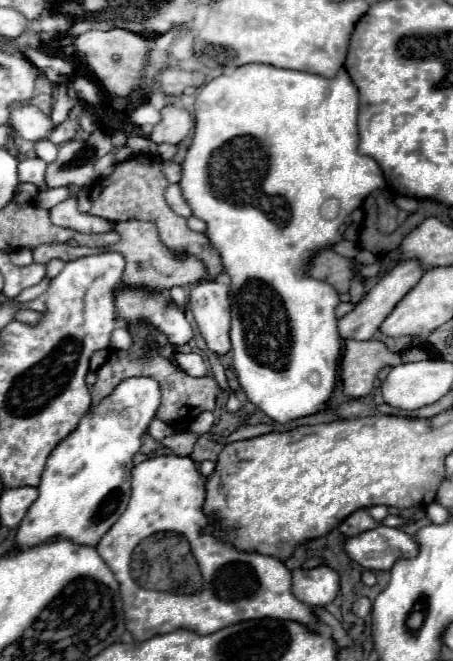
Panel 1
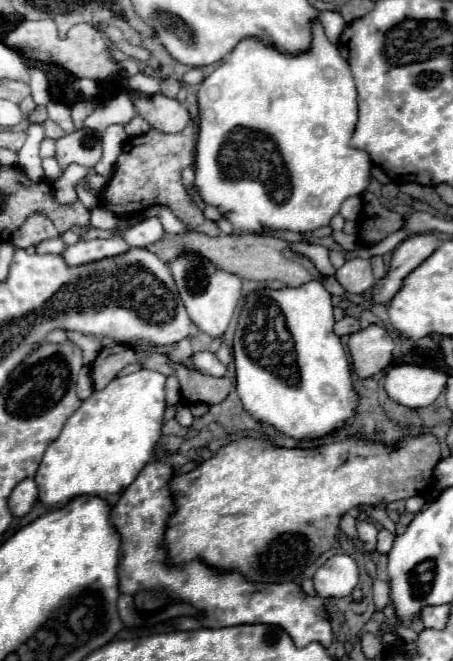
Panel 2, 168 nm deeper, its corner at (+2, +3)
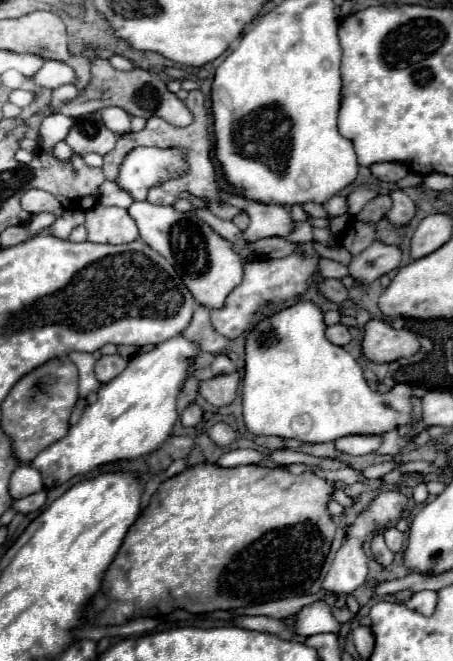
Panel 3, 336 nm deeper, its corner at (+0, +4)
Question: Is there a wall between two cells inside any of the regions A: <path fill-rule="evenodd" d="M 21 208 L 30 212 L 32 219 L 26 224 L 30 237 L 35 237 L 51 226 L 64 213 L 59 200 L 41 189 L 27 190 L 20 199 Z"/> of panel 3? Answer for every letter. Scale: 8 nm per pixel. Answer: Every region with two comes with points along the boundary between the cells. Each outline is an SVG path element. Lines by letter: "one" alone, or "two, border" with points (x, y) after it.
A: two, border (32, 215), (40, 212), (51, 212), (58, 216)

